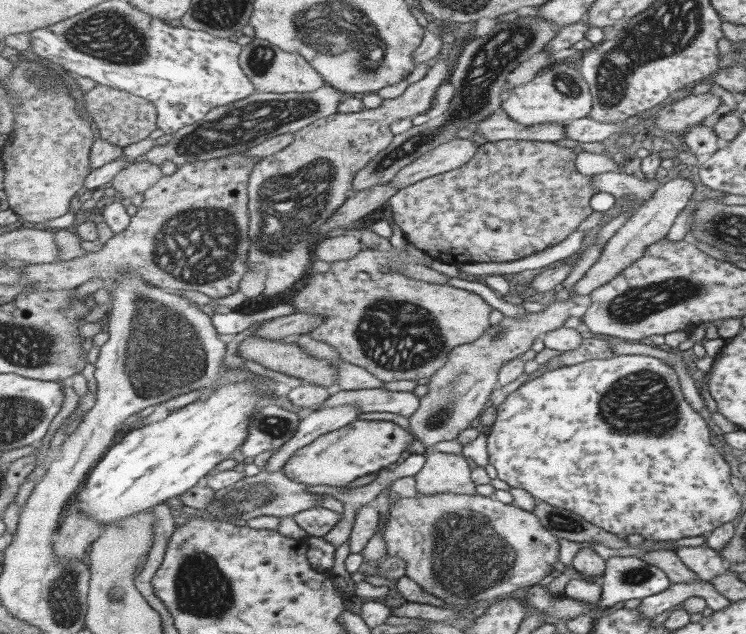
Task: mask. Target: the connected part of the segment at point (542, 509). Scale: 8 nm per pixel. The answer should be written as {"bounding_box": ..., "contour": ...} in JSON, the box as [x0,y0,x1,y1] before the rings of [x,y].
{"bounding_box":[535,501,635,548],"contour":[[[538,501],[535,508],[536,516],[543,525],[551,529],[559,538],[574,542],[600,543],[612,548],[635,547],[626,541],[626,536],[612,534],[596,523],[586,520],[581,514],[560,508],[544,501]]]}

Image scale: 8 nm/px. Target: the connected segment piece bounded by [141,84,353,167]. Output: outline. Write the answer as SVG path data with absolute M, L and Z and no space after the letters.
M330 84L311 93L278 94L257 91L247 99L215 108L206 118L178 131L164 146L156 145L150 149L141 156L141 160L160 165L171 160L182 167L198 161L246 153L272 137L297 132L317 120L338 113L343 101L350 96L353 95Z

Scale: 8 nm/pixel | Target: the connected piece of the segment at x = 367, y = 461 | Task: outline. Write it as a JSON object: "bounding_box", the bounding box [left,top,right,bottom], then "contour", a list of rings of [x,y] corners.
{"bounding_box":[284,420,412,487],"contour":[[[359,420],[345,428],[324,434],[312,444],[299,450],[285,466],[284,472],[294,481],[310,486],[326,485],[346,487],[366,474],[377,472],[385,475],[388,466],[396,464],[398,458],[412,444],[412,434],[392,420]]]}

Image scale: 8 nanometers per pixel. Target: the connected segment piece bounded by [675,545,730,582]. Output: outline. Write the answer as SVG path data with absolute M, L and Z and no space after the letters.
M706 545L698 547L680 547L675 552L679 559L693 570L702 581L709 581L721 574L729 574L728 564L718 551Z

